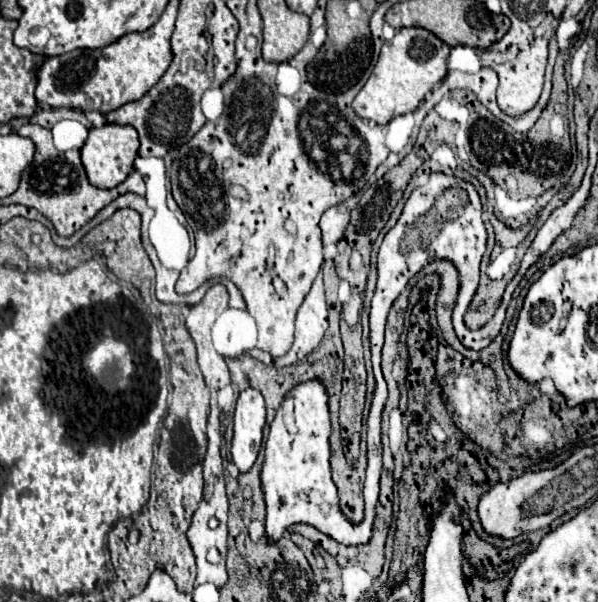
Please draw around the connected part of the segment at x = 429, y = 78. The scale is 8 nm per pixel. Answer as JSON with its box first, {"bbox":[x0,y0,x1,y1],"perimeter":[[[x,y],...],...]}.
{"bbox":[353,28,449,124],"perimeter":[[[401,28],[395,32],[393,40],[385,42],[373,74],[353,100],[353,110],[357,116],[373,120],[377,124],[387,124],[399,114],[413,112],[435,82],[443,80],[447,74],[445,60],[449,56],[449,46],[441,42],[435,34],[425,28]]]}

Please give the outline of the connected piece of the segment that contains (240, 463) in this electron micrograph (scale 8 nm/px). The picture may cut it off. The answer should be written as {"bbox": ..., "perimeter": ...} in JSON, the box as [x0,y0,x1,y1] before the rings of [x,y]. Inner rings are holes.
{"bbox":[231,388,265,472],"perimeter":[[[247,388],[239,394],[233,424],[235,434],[231,442],[231,456],[239,472],[247,472],[257,460],[263,440],[265,402],[261,392],[257,392],[255,388]]]}

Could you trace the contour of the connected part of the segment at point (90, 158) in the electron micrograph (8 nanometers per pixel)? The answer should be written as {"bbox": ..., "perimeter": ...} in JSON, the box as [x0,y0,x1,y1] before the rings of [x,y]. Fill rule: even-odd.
{"bbox":[81,124,139,188],"perimeter":[[[103,124],[89,128],[89,136],[81,148],[81,162],[85,166],[87,178],[97,188],[113,188],[127,178],[133,170],[133,160],[137,156],[139,138],[133,126],[119,126],[119,124]]]}

